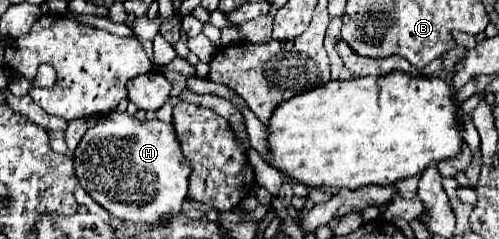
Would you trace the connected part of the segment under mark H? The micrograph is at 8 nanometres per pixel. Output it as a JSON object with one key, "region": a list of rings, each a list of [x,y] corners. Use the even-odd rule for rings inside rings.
{"region":[[[126,111],[100,117],[78,143],[74,165],[80,187],[122,221],[158,223],[176,215],[188,195],[190,167],[182,157],[172,123],[160,119],[138,121]]]}

